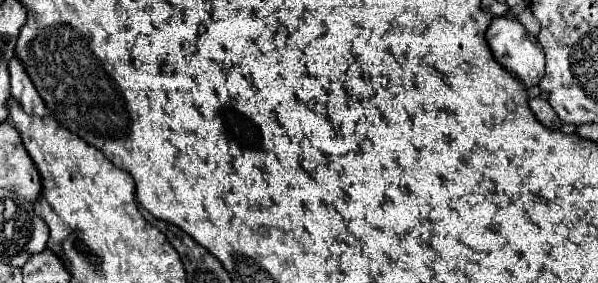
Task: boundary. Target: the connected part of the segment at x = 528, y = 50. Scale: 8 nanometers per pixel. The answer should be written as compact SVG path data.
M496 16L486 32L486 42L502 68L506 68L514 78L518 78L526 88L538 84L544 76L544 50L538 44L536 36L528 34L526 28L516 20L508 16Z

